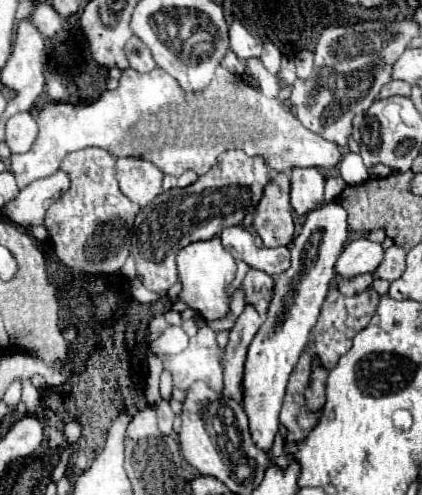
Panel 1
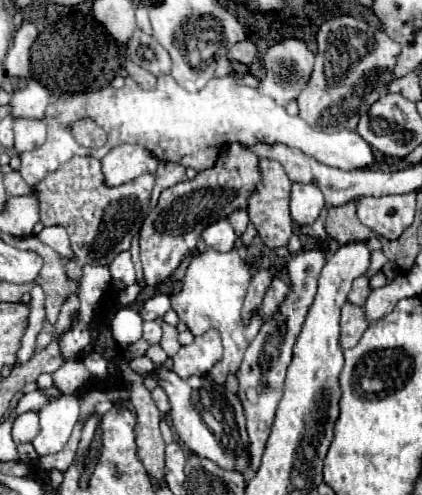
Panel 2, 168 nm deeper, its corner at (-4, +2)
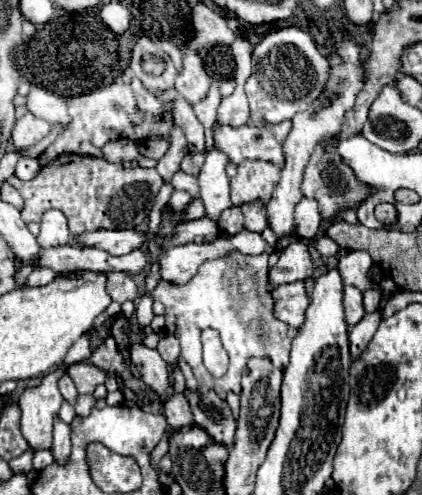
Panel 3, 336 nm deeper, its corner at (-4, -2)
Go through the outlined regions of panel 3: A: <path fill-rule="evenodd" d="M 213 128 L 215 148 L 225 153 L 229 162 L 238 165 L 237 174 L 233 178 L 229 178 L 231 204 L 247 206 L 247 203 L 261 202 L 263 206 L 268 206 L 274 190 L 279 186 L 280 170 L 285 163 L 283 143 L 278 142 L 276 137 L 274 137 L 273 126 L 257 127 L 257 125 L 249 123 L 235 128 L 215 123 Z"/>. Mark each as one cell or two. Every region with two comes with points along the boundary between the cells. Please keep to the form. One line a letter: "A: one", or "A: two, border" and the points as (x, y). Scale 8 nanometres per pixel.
A: two, border (238, 165), (244, 159), (258, 159), (271, 162), (280, 168)

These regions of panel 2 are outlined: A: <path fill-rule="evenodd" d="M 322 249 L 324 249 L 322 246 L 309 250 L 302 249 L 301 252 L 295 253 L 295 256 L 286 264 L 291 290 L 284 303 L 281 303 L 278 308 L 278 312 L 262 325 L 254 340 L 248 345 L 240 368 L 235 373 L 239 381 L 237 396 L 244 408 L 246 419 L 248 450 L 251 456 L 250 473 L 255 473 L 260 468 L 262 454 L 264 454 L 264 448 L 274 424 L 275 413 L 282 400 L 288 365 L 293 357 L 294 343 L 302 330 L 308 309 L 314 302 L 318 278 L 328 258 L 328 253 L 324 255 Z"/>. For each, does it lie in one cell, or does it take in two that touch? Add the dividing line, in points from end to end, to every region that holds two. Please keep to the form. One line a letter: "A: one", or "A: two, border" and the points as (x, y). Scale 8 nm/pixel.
A: one

